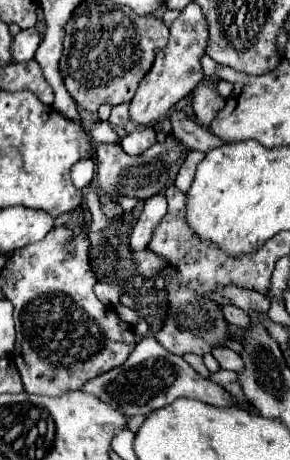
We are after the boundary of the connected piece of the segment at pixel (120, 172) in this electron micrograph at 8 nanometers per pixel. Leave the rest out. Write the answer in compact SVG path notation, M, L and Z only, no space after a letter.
M168 136L168 140L162 144L156 142L142 156L128 156L120 146L96 144L98 192L104 198L108 198L110 202L118 202L118 198L122 198L122 196L134 196L138 200L146 200L146 198L150 198L150 194L158 194L162 188L166 188L170 170L172 170L170 166L174 166L180 156L182 156L182 146L178 146L178 140L174 136Z

